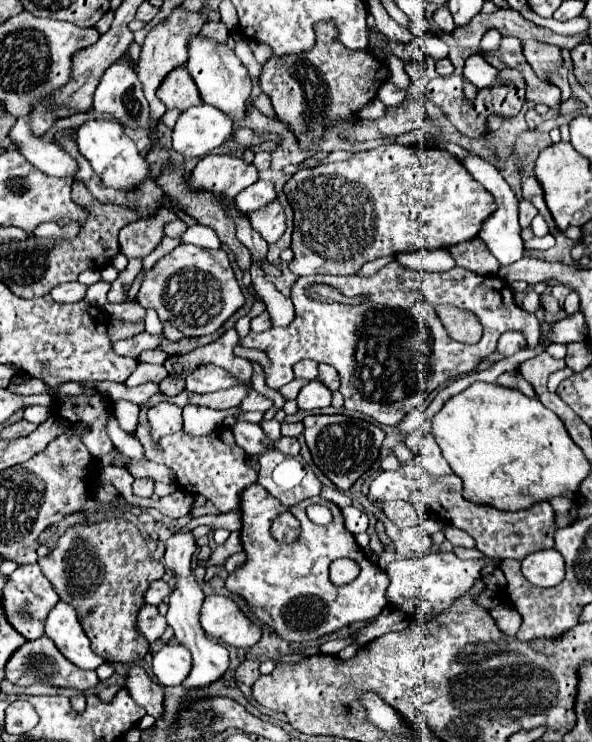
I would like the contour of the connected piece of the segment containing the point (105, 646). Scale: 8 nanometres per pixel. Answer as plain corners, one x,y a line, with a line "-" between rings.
114,516
100,522
88,522
88,520
78,522
58,538
56,548
52,548
48,556
38,558
38,564
44,576
54,586
54,590
58,592
60,600
68,602
78,612
78,620
86,636
90,638
92,650
96,654
100,654
106,662
138,662
144,658
150,644
146,638
142,638
142,634
138,632
138,628
134,628
134,624
138,608
146,604
144,602
146,588
154,580
160,580
166,574
166,568
150,556
146,540
132,522

